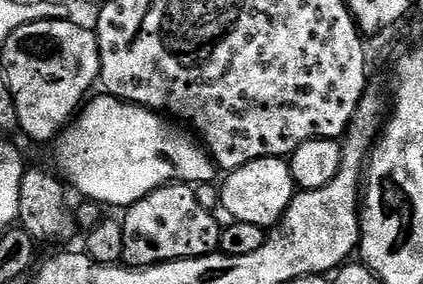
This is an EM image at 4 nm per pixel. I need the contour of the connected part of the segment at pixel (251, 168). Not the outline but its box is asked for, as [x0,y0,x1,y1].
[222,156,296,229]

